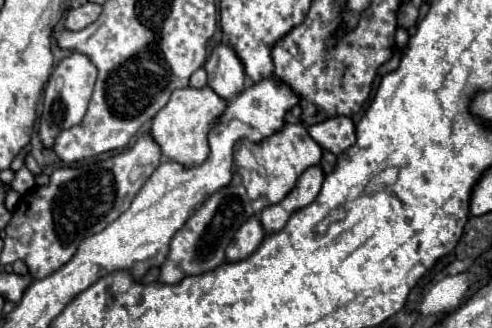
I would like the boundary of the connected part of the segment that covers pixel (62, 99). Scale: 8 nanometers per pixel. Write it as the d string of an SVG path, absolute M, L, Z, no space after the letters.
M71 53L51 73L43 95L43 113L39 117L39 139L45 149L53 149L53 141L57 139L57 133L71 129L73 125L79 125L83 121L95 79L97 79L97 67L81 53Z

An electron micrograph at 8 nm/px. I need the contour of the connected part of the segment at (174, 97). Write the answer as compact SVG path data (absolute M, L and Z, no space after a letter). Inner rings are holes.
M209 87L175 89L171 93L169 103L153 117L151 137L161 147L161 153L165 159L169 159L173 163L181 163L185 167L197 167L209 155L207 133L215 125L217 117L225 111L225 107L227 107L227 103L219 95L215 95Z

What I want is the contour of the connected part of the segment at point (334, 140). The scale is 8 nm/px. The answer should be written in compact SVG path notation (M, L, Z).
M333 117L323 123L311 125L309 135L333 155L343 153L355 141L355 125L349 117Z

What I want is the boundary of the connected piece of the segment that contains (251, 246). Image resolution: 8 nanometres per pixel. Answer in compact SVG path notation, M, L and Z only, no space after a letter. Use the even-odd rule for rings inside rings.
M251 217L247 223L239 227L233 241L227 247L227 261L243 261L245 257L253 255L257 245L263 241L263 227L257 217Z

